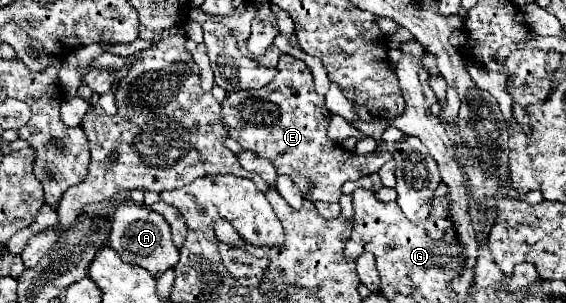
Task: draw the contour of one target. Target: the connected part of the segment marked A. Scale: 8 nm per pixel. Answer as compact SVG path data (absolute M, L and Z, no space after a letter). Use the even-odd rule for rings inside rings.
M127 202L125 206L117 208L117 212L113 214L109 246L119 254L121 260L145 268L153 278L159 278L159 274L167 272L169 268L175 268L179 262L179 250L173 246L171 230L165 218L161 218L155 210L141 208L133 202Z

